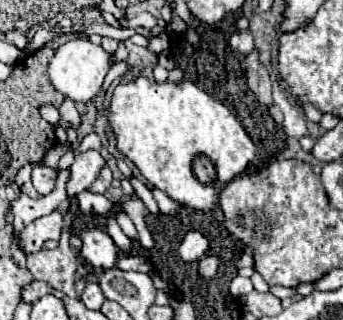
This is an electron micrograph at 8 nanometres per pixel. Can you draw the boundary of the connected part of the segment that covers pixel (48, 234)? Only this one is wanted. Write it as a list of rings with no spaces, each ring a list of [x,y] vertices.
[[[52,212],[48,216],[36,218],[30,226],[26,226],[18,240],[20,240],[20,248],[26,256],[36,254],[42,250],[42,244],[46,240],[56,240],[60,238],[60,230],[62,230],[62,216],[60,212]]]

